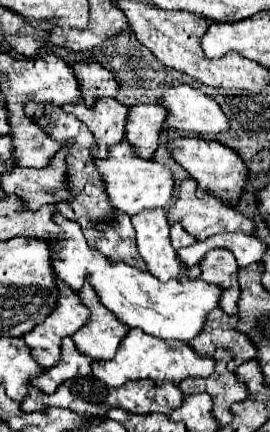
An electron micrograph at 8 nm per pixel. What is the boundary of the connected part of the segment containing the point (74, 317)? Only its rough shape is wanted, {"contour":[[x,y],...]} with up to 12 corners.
{"contour":[[61,279],[59,305],[23,339],[39,365],[61,359],[61,341],[89,321],[77,291]]}

